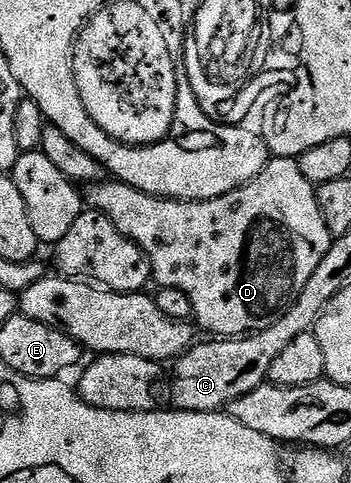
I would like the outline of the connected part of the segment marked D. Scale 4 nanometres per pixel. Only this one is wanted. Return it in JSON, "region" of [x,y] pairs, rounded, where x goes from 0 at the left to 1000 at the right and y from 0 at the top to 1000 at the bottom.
{"region":[[[769,325],[766,333],[755,337],[755,346],[704,383],[687,385],[678,393],[647,398],[621,410],[578,414],[575,418],[510,418],[490,410],[444,410],[373,389],[359,377],[330,373],[245,383],[236,393],[236,418],[251,433],[279,435],[285,443],[305,447],[305,455],[316,455],[316,464],[328,464],[328,472],[342,484],[385,503],[413,524],[413,534],[425,542],[433,582],[447,584],[450,594],[510,596],[510,605],[521,605],[521,613],[533,613],[533,621],[544,625],[544,638],[550,640],[547,665],[564,677],[573,673],[595,689],[587,694],[627,696],[641,704],[678,696],[707,696],[735,683],[761,679],[772,671],[783,671],[783,663],[795,663],[795,654],[815,650],[835,623],[852,613],[852,605],[863,605],[875,580],[886,580],[886,563],[897,563],[897,555],[909,555],[909,538],[920,538],[920,530],[932,530],[952,497],[952,487],[937,482],[932,464],[920,464],[920,439],[909,439],[900,391],[880,379],[875,364],[863,364],[863,356],[852,356],[852,340],[843,327]]]}

